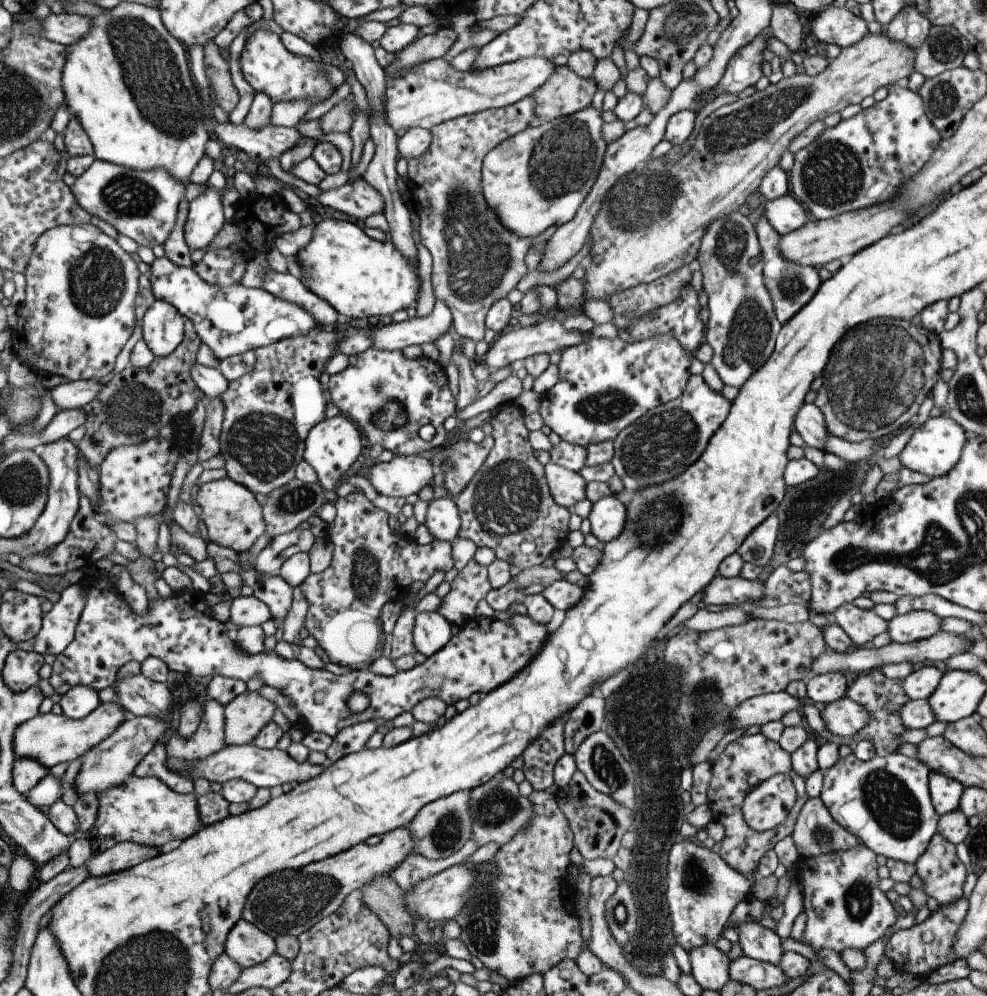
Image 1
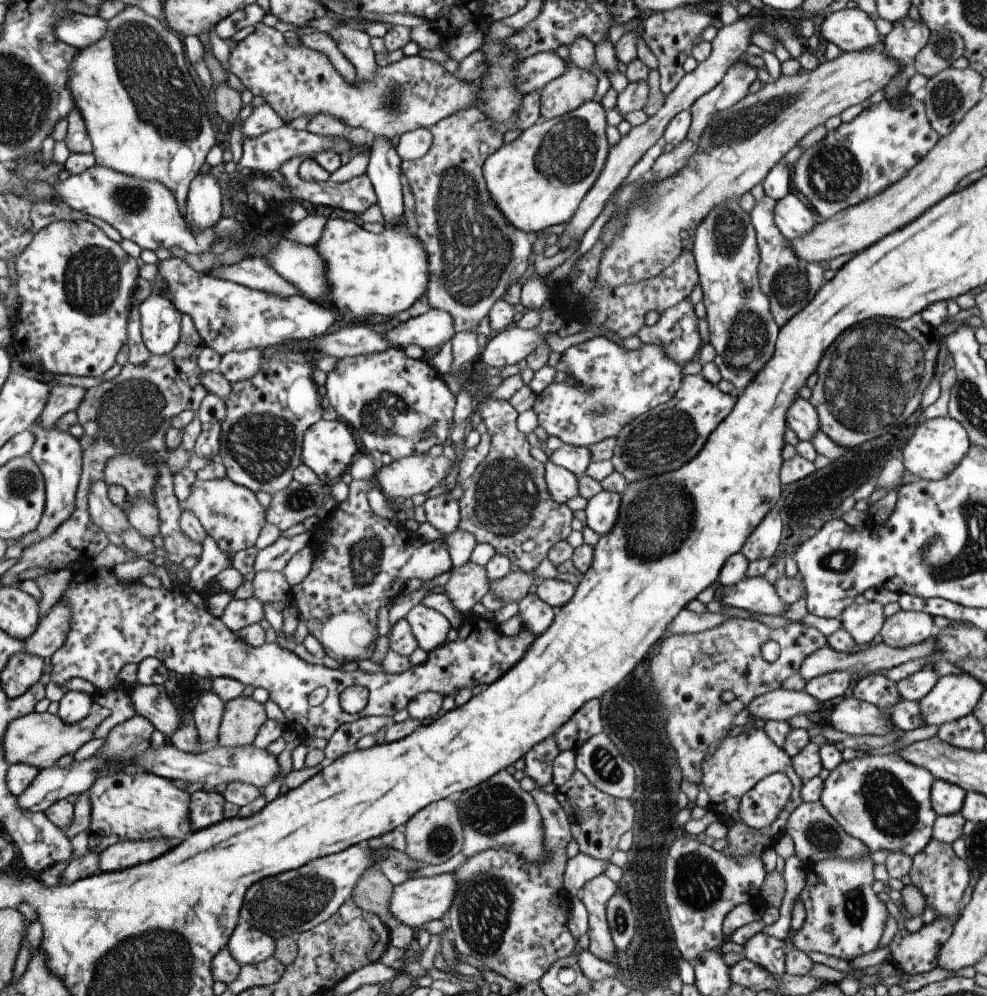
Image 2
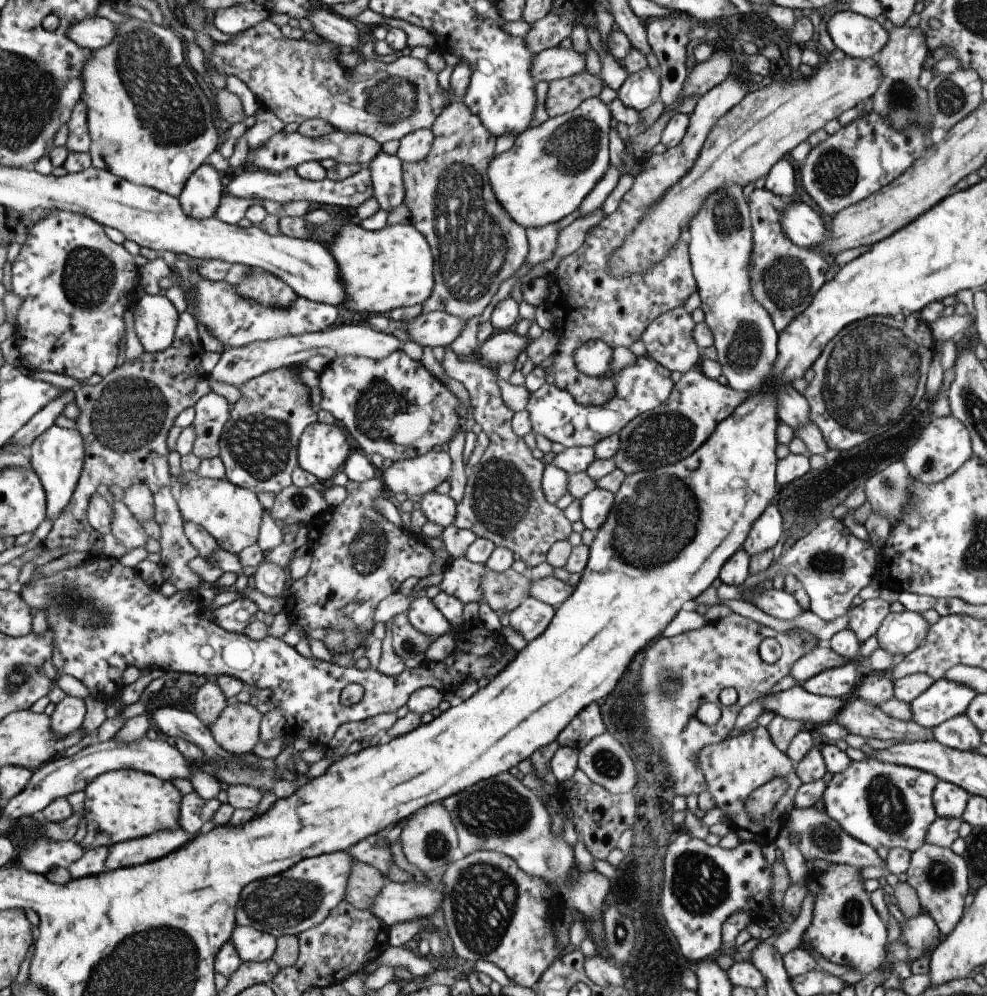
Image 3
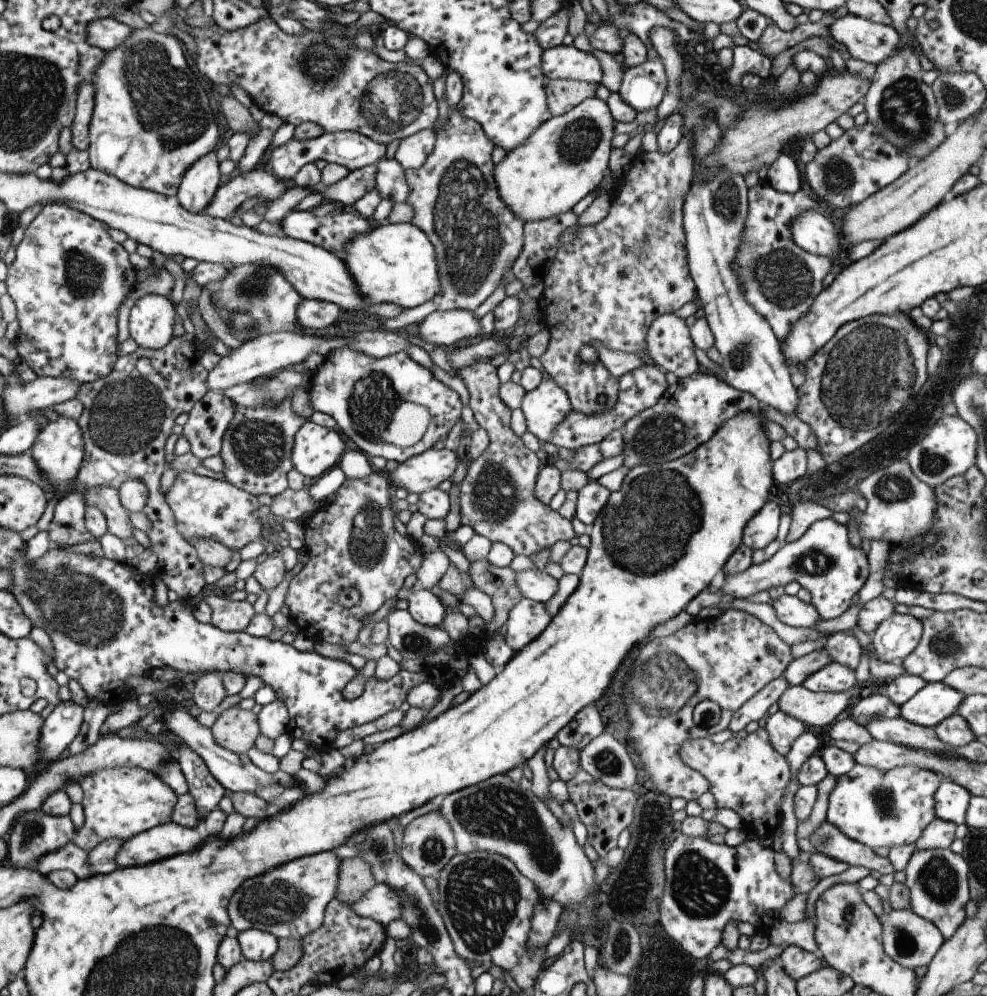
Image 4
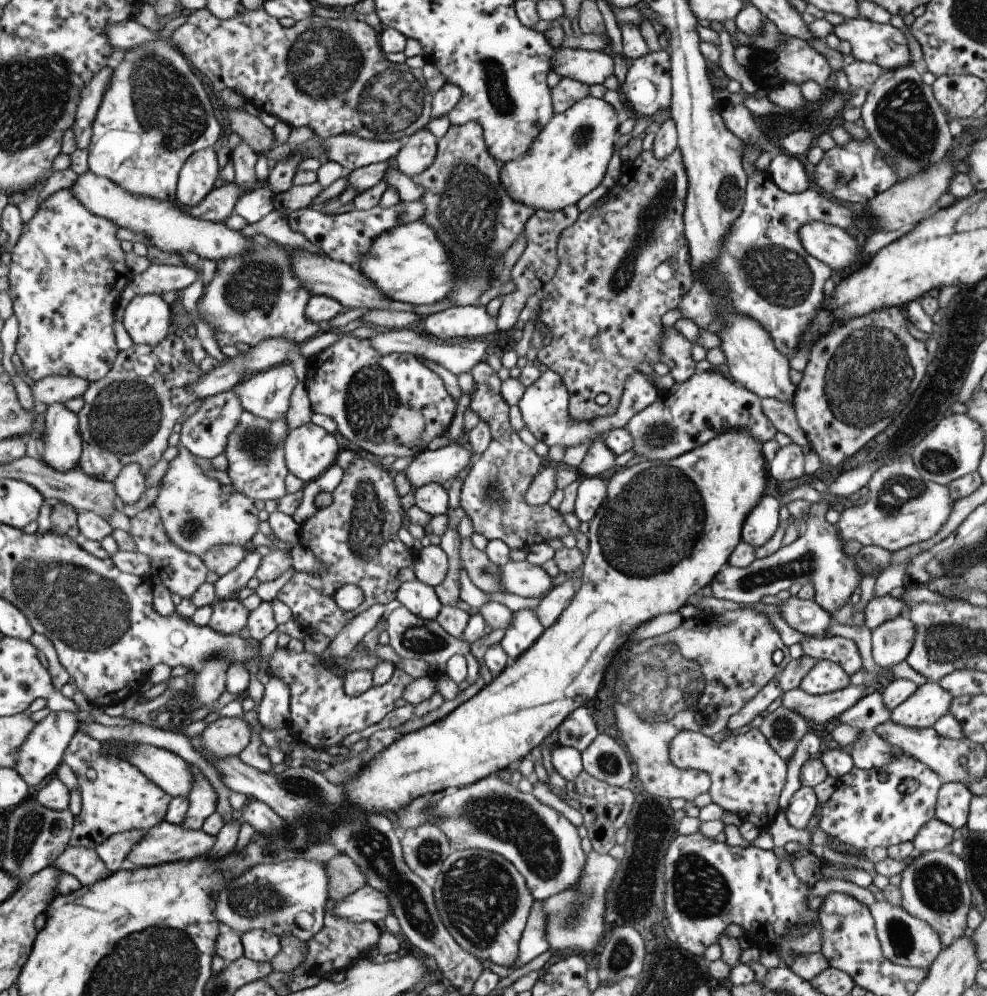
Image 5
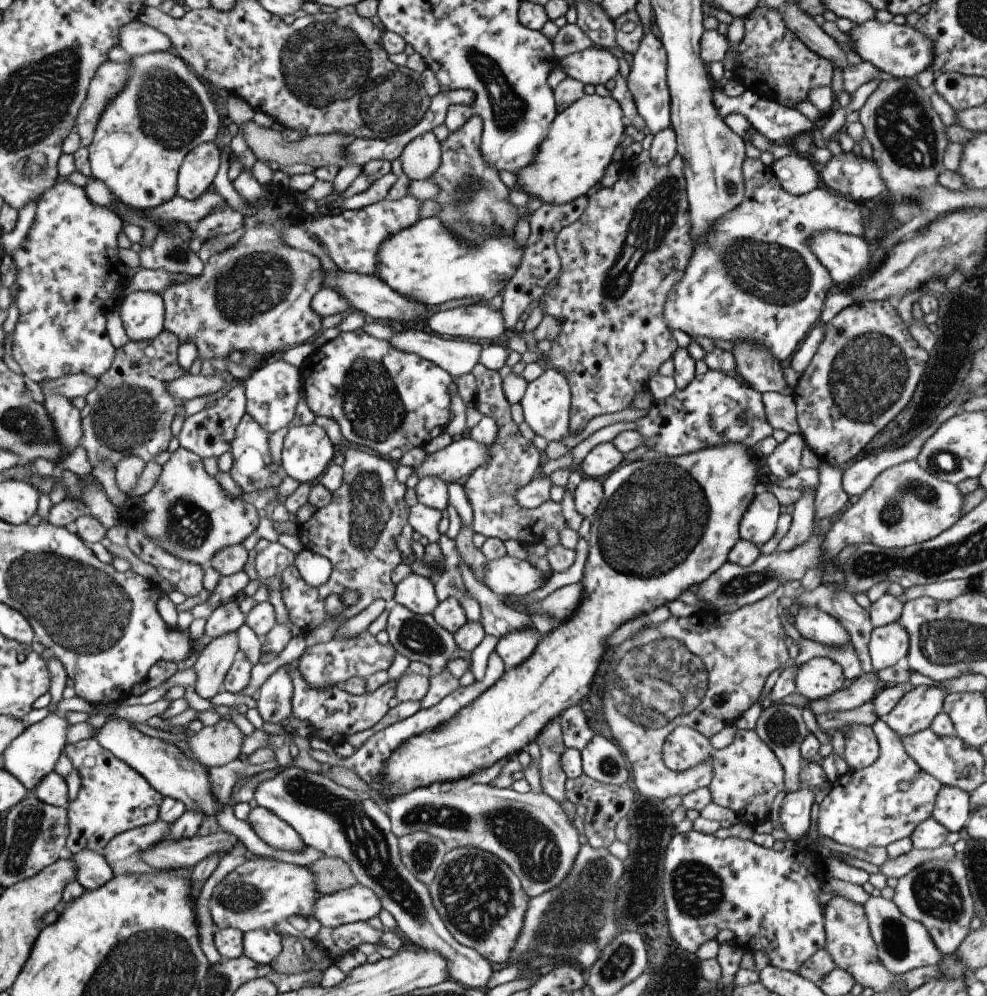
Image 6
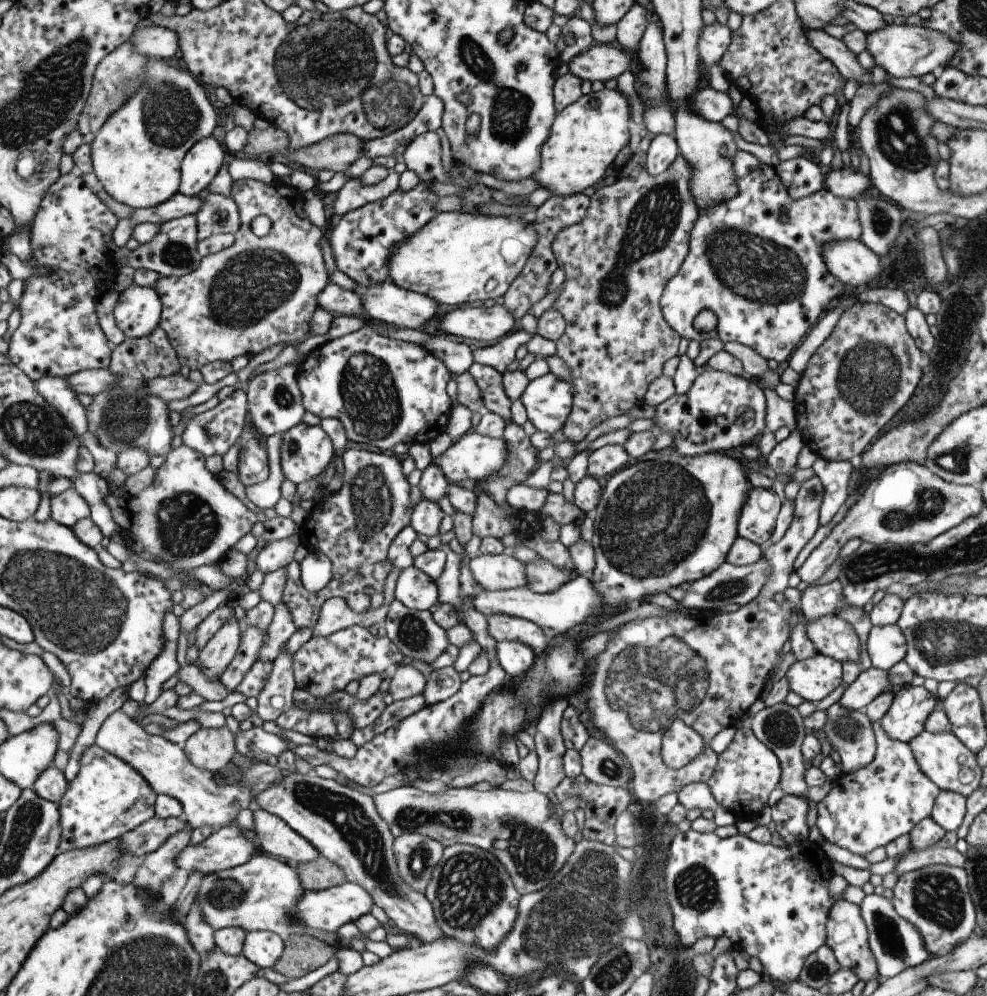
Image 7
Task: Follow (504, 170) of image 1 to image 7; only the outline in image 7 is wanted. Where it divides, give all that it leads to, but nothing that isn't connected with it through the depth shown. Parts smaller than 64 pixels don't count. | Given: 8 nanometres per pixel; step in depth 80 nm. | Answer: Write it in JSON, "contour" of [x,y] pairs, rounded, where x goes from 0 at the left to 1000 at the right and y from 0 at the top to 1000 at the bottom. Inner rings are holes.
{"contour":[[[611,88],[597,92],[563,114],[557,135],[547,151],[547,167],[538,177],[561,197],[580,197],[612,179],[625,154],[637,143],[642,128],[628,91]]]}

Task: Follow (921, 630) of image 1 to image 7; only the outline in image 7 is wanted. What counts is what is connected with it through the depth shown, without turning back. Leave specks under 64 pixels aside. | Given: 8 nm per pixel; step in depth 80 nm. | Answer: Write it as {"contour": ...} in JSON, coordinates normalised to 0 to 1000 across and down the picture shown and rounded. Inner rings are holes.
{"contour":[[[908,627],[883,629],[877,645],[882,670],[899,674],[917,660],[918,645]]]}

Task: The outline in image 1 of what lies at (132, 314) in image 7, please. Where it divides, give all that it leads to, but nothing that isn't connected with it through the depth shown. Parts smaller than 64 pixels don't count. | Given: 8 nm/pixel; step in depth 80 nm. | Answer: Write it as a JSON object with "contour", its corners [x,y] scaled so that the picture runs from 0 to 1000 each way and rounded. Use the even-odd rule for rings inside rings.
{"contour":[[[156,302],[144,319],[144,340],[156,358],[166,358],[183,343],[186,319],[170,303]]]}

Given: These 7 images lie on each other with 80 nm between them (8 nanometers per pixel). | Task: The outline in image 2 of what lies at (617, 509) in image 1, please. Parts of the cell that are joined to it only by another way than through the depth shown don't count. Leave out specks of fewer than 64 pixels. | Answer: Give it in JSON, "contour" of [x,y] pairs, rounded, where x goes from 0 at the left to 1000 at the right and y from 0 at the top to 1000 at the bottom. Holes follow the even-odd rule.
{"contour":[[[609,492],[594,502],[592,510],[593,528],[607,539],[613,538],[623,526],[626,517],[628,497]]]}

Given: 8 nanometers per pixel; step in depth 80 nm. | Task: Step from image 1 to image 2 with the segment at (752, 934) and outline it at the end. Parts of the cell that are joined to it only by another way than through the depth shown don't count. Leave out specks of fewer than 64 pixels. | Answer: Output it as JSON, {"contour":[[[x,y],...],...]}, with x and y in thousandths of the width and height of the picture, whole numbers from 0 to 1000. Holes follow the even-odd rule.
{"contour":[[[765,937],[752,951],[753,960],[762,967],[771,969],[777,976],[784,979],[794,976],[794,960],[799,951],[795,945],[777,938]]]}

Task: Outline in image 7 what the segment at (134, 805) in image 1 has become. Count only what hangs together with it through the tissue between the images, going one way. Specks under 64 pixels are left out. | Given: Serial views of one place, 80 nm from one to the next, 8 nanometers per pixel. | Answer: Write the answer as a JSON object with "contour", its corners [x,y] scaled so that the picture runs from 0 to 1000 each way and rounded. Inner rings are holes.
{"contour":[[[96,747],[80,759],[80,773],[58,803],[61,856],[119,843],[156,819],[157,796],[150,786],[125,763]]]}

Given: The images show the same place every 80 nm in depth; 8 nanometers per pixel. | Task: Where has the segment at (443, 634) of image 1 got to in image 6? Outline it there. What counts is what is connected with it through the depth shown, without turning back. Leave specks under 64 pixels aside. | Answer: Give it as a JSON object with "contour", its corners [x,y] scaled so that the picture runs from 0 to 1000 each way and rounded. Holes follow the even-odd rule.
{"contour":[[[422,576],[410,577],[399,588],[398,604],[410,608],[419,616],[435,616],[443,608],[439,583]]]}

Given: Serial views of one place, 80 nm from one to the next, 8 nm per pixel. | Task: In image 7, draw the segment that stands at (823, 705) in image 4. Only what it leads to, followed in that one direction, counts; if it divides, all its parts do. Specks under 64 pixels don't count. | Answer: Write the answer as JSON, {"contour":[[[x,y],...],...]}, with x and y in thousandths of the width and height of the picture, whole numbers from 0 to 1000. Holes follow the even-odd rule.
{"contour":[[[881,670],[872,673],[868,682],[855,692],[849,704],[850,709],[854,709],[856,713],[874,714],[893,695],[905,691],[899,674]]]}

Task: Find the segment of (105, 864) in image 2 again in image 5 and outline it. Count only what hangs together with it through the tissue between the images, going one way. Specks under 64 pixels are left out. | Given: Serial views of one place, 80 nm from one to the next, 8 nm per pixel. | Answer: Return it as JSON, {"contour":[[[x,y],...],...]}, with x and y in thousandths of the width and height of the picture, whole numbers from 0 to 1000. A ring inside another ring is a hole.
{"contour":[[[164,824],[149,833],[149,837],[129,857],[128,862],[141,870],[163,869],[173,865],[189,865],[210,858],[216,849],[216,838],[210,838],[205,833],[185,833],[181,828]]]}

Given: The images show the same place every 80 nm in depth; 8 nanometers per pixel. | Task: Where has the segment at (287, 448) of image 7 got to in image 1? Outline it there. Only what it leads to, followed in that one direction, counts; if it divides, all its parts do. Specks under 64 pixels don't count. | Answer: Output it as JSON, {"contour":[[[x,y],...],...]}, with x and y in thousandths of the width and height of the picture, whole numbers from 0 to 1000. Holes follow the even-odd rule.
{"contour":[[[339,417],[328,420],[325,424],[315,429],[308,442],[307,462],[319,473],[321,484],[330,496],[335,497],[341,488],[343,481],[350,480],[350,473],[354,468],[361,468],[362,461],[368,452],[366,436],[356,421],[350,418]]]}

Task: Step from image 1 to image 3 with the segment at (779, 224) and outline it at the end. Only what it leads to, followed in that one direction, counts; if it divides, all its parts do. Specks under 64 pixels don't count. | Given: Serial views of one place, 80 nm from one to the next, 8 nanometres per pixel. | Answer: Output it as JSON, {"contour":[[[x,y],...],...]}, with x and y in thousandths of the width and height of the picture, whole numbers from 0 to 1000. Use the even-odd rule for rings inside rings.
{"contour":[[[803,202],[790,213],[790,226],[805,247],[820,251],[825,250],[837,230],[832,217],[812,202]]]}

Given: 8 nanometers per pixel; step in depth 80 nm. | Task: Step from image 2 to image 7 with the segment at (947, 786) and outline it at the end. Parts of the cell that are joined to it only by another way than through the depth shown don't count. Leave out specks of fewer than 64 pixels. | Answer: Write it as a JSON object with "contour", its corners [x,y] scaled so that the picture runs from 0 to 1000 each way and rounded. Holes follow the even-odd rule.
{"contour":[[[952,794],[942,814],[942,821],[956,835],[968,835],[978,819],[978,803],[974,797]]]}

